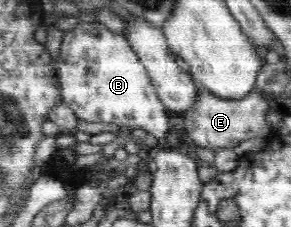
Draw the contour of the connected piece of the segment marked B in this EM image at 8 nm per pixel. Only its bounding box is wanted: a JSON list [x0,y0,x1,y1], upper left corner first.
[55,21,171,139]

